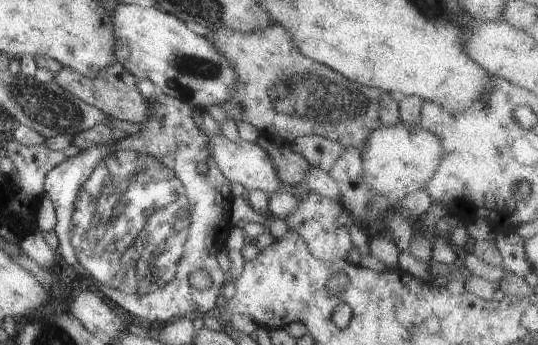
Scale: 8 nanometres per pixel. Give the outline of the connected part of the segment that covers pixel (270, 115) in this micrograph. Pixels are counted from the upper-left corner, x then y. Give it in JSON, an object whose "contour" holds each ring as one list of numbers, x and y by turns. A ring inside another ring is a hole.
{"contour":[[269,24,259,31,248,32,220,27,207,32,203,37,207,38,226,58,235,74,228,100,218,103,221,109,228,113,227,117,235,123,247,121,247,115,253,115,253,125,258,131,273,135,281,141,291,142,295,137,302,135,321,135,321,137,336,141,343,148,354,147,360,153,366,137,375,128,393,125,398,120,398,99,394,94,347,81,346,77,335,73,333,69,307,59,290,44,289,32,279,24]]}

